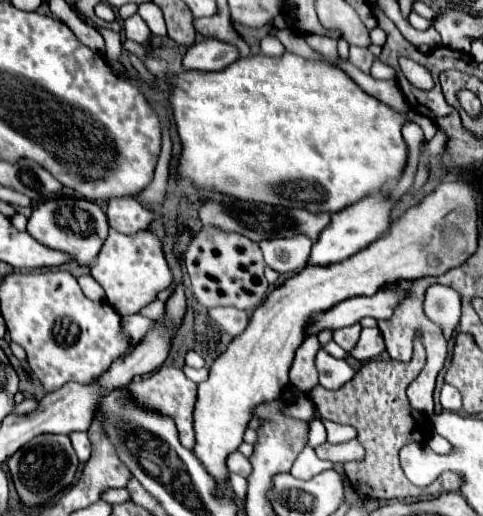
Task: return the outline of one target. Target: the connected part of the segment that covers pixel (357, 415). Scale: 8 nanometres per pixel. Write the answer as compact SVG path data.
M420 337L414 341L414 357L406 363L396 363L392 359L372 359L364 363L352 381L342 385L336 391L328 391L316 385L310 391L310 399L314 401L320 417L328 421L336 421L342 425L352 425L358 429L358 441L366 449L366 459L360 463L346 463L344 471L354 485L354 489L362 497L376 497L376 499L416 499L422 495L440 495L442 491L458 491L460 477L454 473L446 475L444 489L418 489L414 487L406 475L402 475L402 467L398 461L398 451L412 441L412 431L417 429L417 424L412 419L412 409L406 397L406 387L412 383L422 365L426 363L424 345Z

